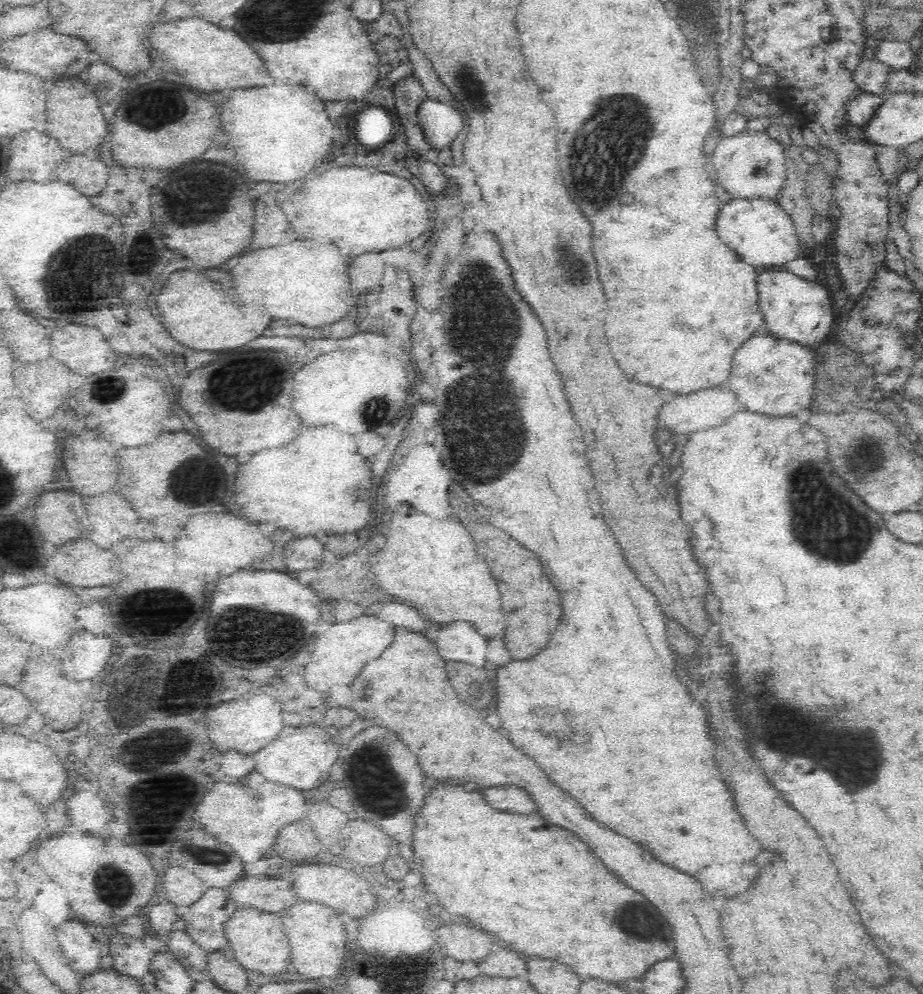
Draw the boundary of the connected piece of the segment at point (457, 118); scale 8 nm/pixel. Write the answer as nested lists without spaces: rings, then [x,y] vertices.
[[[431,98],[420,103],[417,115],[428,143],[437,152],[451,144],[464,123],[462,114],[453,103],[438,102]]]

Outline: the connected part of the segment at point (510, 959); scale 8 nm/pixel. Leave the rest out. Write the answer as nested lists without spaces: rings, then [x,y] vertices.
[[[512,950],[490,952],[482,962],[478,962],[480,974],[484,976],[500,976],[500,978],[518,978],[526,974],[526,962]]]

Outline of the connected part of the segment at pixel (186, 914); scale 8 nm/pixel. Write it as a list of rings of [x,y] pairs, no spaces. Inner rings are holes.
[[[208,888],[192,906],[181,912],[182,928],[208,954],[227,952],[224,923],[237,911],[224,888]]]

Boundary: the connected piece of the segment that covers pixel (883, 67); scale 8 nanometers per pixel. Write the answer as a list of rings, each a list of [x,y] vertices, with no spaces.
[[[869,53],[854,70],[854,80],[862,87],[864,93],[887,96],[890,91],[888,74],[892,70],[886,62]]]

